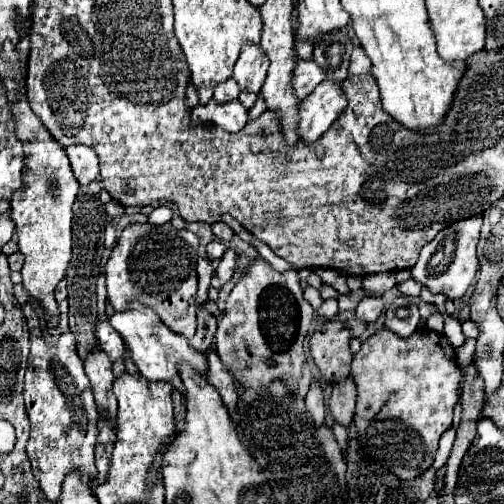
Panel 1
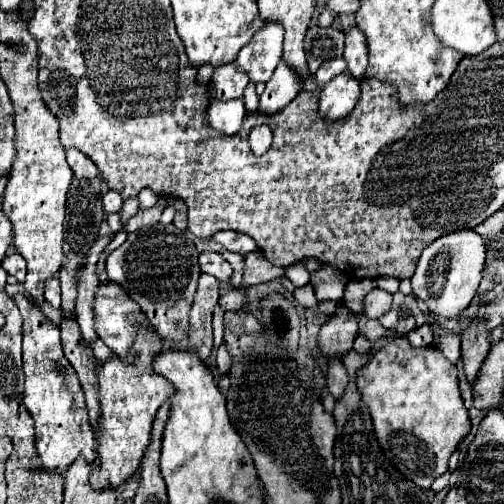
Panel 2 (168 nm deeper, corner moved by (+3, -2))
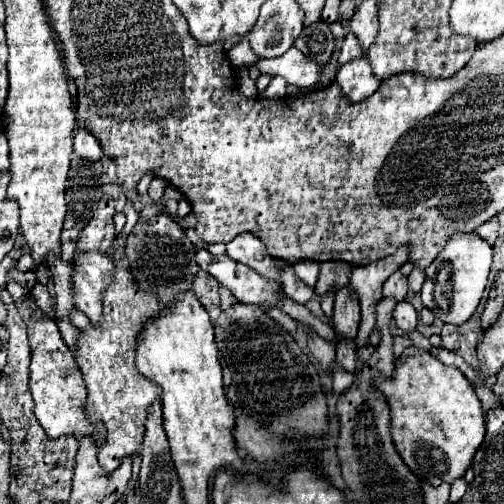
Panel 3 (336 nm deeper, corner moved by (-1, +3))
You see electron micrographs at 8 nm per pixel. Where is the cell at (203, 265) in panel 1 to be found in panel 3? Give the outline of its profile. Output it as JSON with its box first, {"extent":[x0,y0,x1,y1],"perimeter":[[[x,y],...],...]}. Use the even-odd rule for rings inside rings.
{"extent":[192,270,220,324],"perimeter":[[[202,270],[196,274],[194,284],[192,284],[192,292],[196,294],[196,298],[200,300],[204,310],[210,314],[212,324],[216,324],[216,320],[220,316],[218,288],[220,288],[220,284],[214,280],[214,276],[210,276],[208,272],[202,272]]]}

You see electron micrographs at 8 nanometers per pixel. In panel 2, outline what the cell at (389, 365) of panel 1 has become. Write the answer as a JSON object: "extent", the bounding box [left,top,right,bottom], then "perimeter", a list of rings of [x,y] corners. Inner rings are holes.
{"extent":[358,337,470,489],"perimeter":[[[406,337],[392,339],[358,371],[358,391],[368,405],[384,455],[422,489],[448,471],[448,459],[470,433],[468,409],[458,391],[458,369],[436,347],[416,349]]]}

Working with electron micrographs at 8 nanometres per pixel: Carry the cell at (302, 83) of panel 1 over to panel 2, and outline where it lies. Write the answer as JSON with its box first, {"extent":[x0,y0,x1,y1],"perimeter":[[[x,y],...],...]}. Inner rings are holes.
{"extent":[314,57,346,87],"perimeter":[[[336,57],[336,59],[326,61],[324,65],[320,65],[320,69],[318,69],[318,73],[314,75],[314,79],[316,79],[316,83],[322,87],[326,81],[330,81],[332,77],[336,77],[336,75],[340,75],[340,73],[344,73],[344,71],[346,71],[346,61],[344,61],[344,57]]]}

